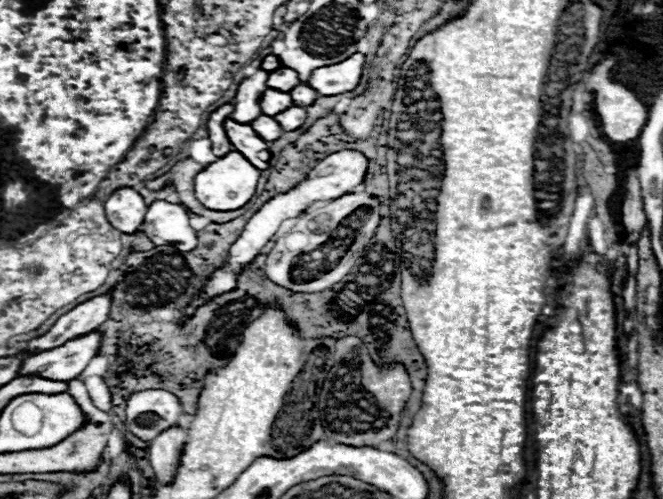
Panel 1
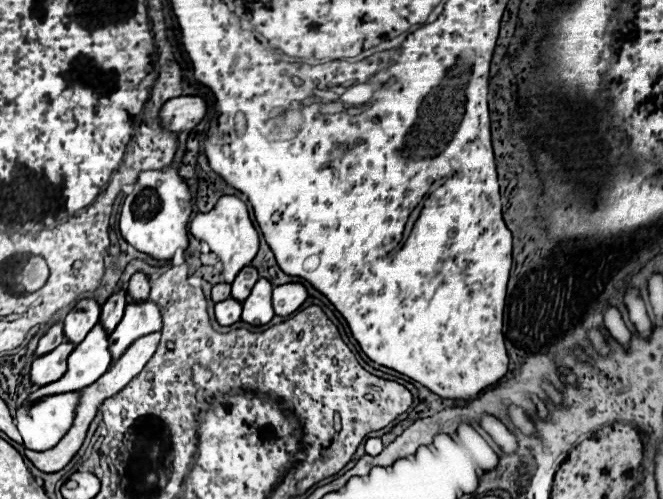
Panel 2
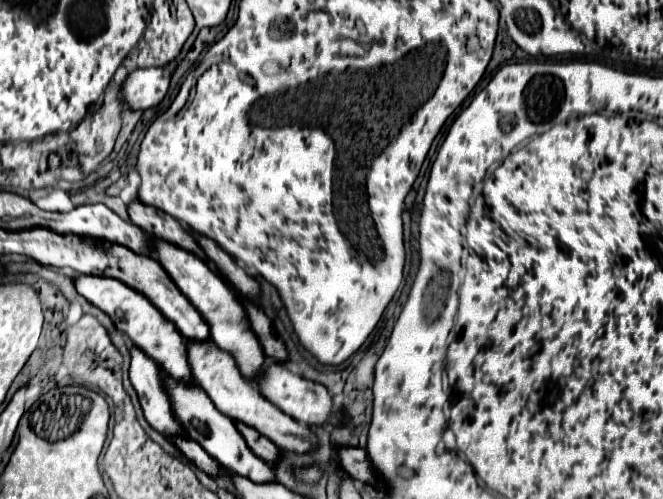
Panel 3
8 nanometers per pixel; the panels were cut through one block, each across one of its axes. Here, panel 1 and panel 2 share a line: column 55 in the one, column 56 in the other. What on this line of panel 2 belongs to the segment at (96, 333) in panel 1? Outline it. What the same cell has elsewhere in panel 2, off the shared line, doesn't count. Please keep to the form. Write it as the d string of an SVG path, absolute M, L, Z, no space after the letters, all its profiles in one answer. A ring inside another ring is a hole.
M62 342L58 348L48 352L46 356L36 358L32 362L30 382L34 386L44 386L44 384L50 384L52 380L60 380L60 376L64 376L64 364L66 364L66 358L70 356L72 348L74 348L74 344Z

